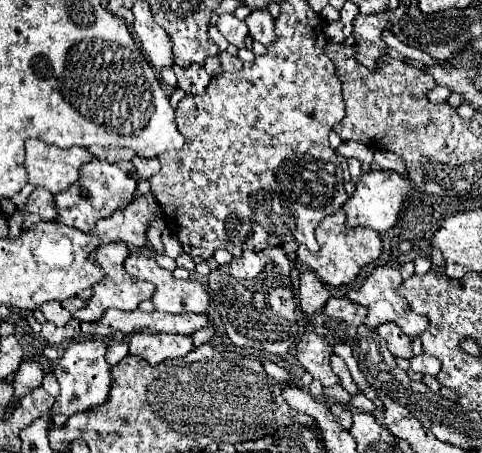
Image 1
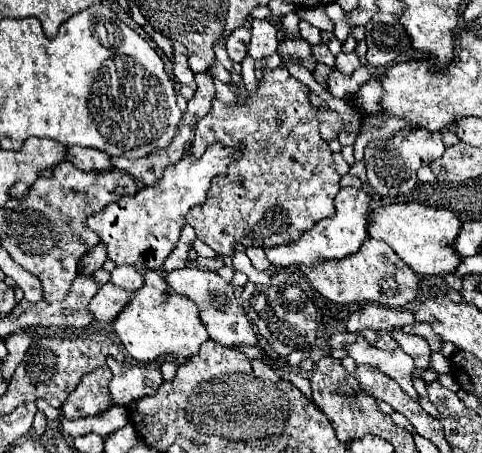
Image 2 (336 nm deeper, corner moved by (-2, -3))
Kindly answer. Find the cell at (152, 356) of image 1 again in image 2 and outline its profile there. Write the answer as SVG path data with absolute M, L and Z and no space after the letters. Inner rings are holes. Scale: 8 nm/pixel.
M108 360L108 368L114 378L110 382L112 402L116 406L126 406L142 396L152 396L162 384L160 364L138 364L138 362L116 362Z

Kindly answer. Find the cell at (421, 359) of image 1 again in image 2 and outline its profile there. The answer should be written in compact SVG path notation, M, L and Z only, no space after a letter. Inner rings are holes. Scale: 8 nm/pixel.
M394 332L392 334L396 338L396 342L400 344L400 348L412 356L414 364L418 370L426 370L430 366L430 346L422 336L412 336L412 334L402 334L402 332Z

